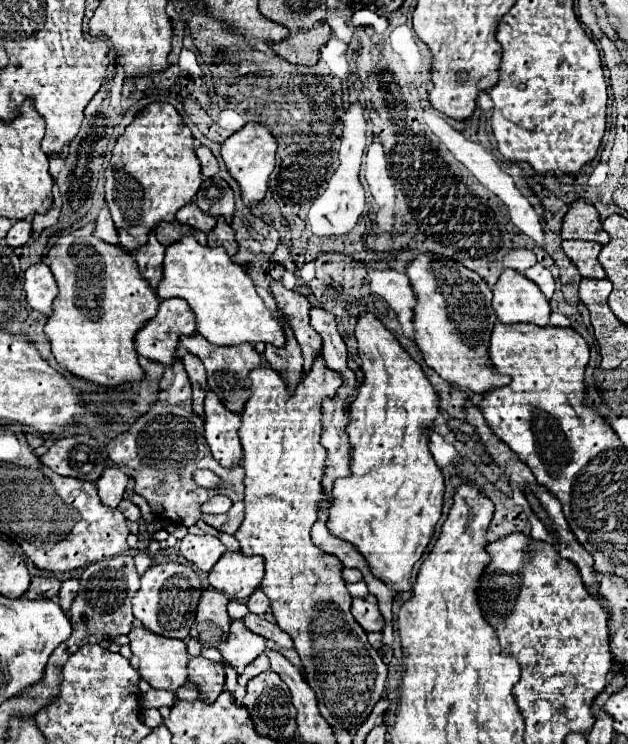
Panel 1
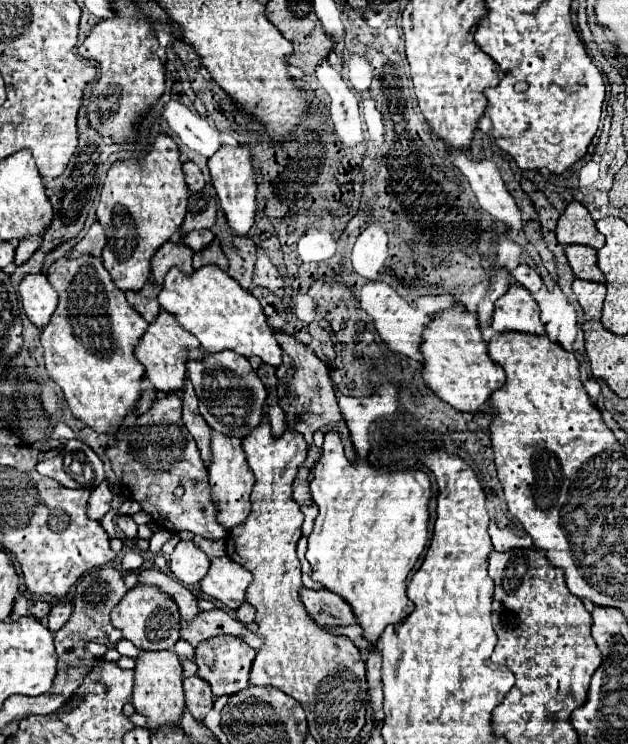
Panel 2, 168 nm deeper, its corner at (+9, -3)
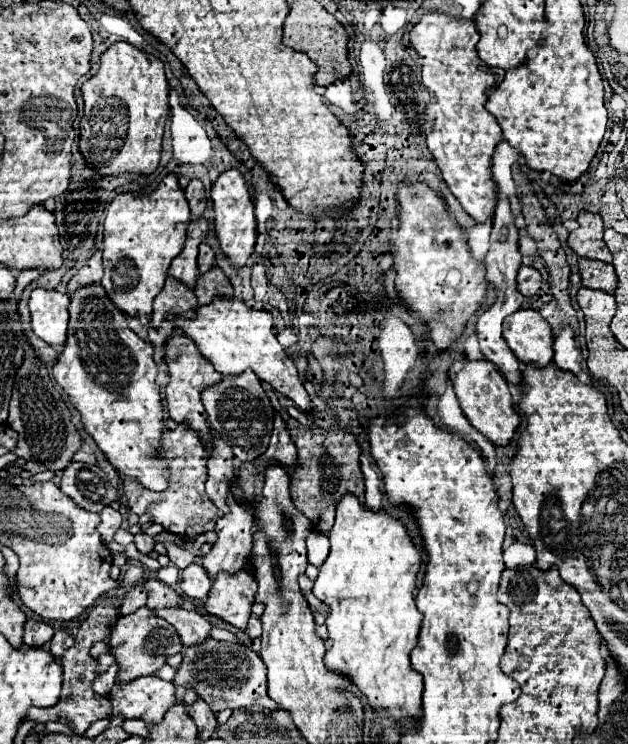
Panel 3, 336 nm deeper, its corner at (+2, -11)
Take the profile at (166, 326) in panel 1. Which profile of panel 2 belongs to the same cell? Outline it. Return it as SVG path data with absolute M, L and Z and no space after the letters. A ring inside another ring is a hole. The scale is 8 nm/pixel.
M161 311L155 317L155 321L147 327L147 331L143 333L139 345L135 347L135 357L139 359L139 363L143 363L145 375L157 391L173 393L173 391L181 391L181 387L183 387L183 379L187 373L185 363L189 359L201 359L203 351L201 351L199 341L179 325L175 315Z

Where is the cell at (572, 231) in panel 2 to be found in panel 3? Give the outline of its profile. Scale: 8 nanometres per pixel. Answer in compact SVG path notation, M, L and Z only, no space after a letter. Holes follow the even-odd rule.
M580 211L578 215L578 229L574 229L568 237L568 245L580 255L580 257L588 257L588 259L598 259L598 261L606 261L612 263L612 253L606 247L602 233L602 217L596 213L588 213L588 211Z

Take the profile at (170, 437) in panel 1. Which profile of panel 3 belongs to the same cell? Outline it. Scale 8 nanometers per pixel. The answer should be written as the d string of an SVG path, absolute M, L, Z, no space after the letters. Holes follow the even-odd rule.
M184 423L178 425L174 431L166 429L162 435L162 445L164 445L164 459L170 465L170 485L164 493L152 493L148 489L144 489L140 483L136 483L134 479L124 479L122 489L124 489L130 511L136 515L150 513L154 517L154 521L160 523L166 531L180 535L184 539L192 539L206 531L212 531L216 521L222 517L222 511L218 511L218 507L214 507L214 503L210 503L210 499L204 491L204 483L208 477L206 459L210 457L210 453L198 439L198 433L192 431Z

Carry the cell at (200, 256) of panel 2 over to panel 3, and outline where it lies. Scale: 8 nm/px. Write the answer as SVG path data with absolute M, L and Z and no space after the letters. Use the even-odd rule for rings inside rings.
M214 267L208 273L198 277L194 293L198 297L198 305L206 305L206 303L214 301L214 297L228 297L230 299L232 297L232 285L224 277L222 269Z

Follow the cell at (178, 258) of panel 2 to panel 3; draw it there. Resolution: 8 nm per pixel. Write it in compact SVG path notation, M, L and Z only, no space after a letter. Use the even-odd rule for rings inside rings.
M168 277L164 289L154 299L152 327L158 327L158 323L164 319L174 321L178 315L194 315L194 309L198 309L198 301L192 289Z

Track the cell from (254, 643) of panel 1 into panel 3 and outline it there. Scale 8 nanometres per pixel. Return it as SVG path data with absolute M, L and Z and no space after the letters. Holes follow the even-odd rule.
M208 639L206 643L198 643L198 647L186 647L182 657L182 665L174 675L174 685L194 689L214 713L252 705L260 705L270 711L278 709L278 705L266 693L266 665L246 645Z

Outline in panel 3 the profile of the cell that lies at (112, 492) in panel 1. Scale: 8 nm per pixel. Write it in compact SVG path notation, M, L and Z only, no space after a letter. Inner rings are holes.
M106 507L102 513L100 513L100 525L98 525L98 533L102 535L104 541L112 541L114 533L118 531L120 523L122 523L122 515L118 511L114 511L112 507Z

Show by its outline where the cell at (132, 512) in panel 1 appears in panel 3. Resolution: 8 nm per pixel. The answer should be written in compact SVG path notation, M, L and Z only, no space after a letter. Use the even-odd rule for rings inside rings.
M138 533L138 535L134 535L134 543L142 555L150 555L154 551L156 541L154 541L154 537L150 537L146 533Z

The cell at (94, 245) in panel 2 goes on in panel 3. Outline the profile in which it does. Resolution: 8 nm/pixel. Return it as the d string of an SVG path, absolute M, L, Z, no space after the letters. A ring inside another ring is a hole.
M96 251L90 259L88 259L88 263L70 279L70 283L68 283L68 295L72 295L72 291L78 291L78 287L84 287L84 285L90 285L90 283L98 283L100 279L102 279L102 273L104 273L104 269L102 269L102 251Z

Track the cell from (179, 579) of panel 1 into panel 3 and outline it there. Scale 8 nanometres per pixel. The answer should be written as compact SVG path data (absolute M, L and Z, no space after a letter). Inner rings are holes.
M140 607L136 613L118 619L118 623L114 625L110 633L108 647L110 647L110 655L114 655L116 665L118 665L116 683L126 685L136 677L156 673L170 655L180 653L182 641L178 633L174 631L174 627L170 627L170 623L166 623L164 619L158 619L152 609Z

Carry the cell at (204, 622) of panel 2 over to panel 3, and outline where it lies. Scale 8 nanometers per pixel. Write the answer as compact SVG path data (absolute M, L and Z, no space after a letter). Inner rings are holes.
M170 607L170 609L154 609L154 613L176 627L176 633L182 639L184 647L198 645L210 637L212 625L208 623L208 617L198 611Z

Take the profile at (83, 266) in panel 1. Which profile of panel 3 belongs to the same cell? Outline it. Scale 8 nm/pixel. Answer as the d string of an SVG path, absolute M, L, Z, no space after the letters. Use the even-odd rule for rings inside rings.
M100 283L82 287L72 295L70 303L70 329L68 341L64 345L62 355L52 367L54 379L60 387L70 395L74 407L82 415L84 429L96 441L100 451L106 455L110 465L120 473L120 477L132 477L142 483L150 491L164 491L168 487L168 463L162 459L162 397L160 387L156 383L158 365L152 359L154 347L142 341L130 327L128 317L114 307L114 303L106 297L106 291Z

